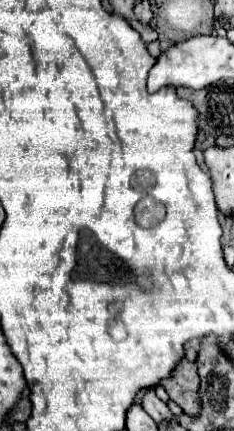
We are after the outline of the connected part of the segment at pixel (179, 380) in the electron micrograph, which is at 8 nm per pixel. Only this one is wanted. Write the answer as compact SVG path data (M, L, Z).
M182 359L170 377L162 379L160 385L166 389L172 401L176 401L184 413L198 415L200 413L200 399L198 399L198 373L196 363Z

